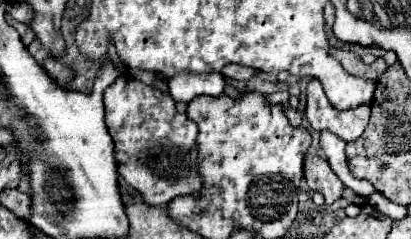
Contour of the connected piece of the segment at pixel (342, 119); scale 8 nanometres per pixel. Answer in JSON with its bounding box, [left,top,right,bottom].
[306,79,370,141]

